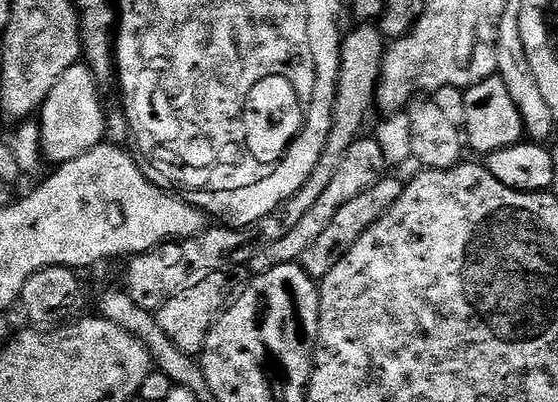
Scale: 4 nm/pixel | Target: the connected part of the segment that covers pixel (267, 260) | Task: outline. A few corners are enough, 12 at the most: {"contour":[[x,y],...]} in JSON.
{"contour":[[358,137],[315,208],[254,253],[254,275],[300,260],[347,200],[387,169],[376,137]]}

